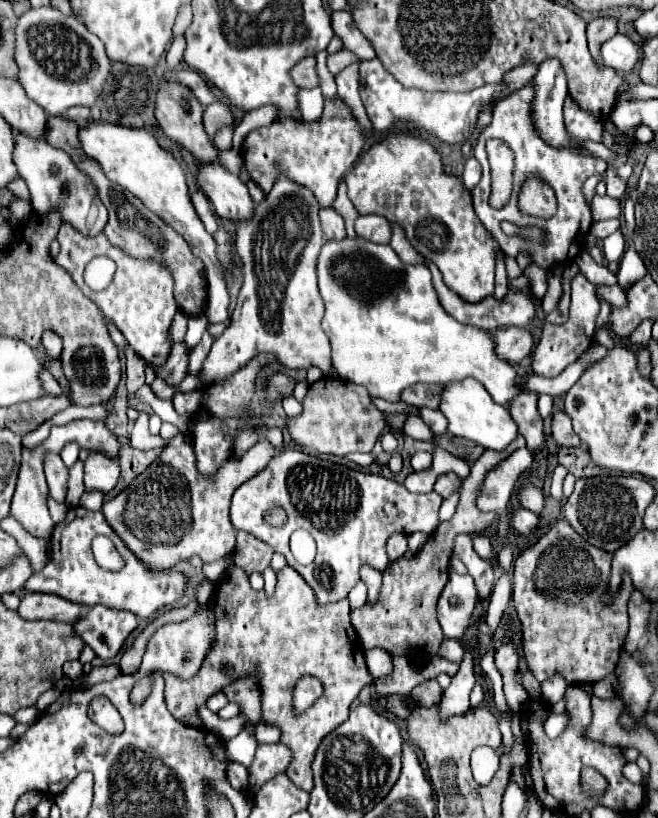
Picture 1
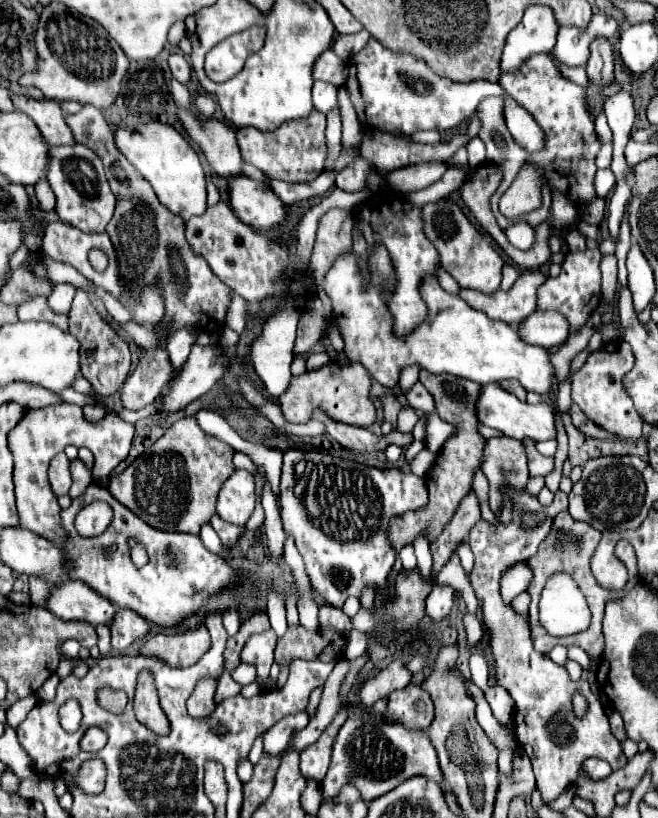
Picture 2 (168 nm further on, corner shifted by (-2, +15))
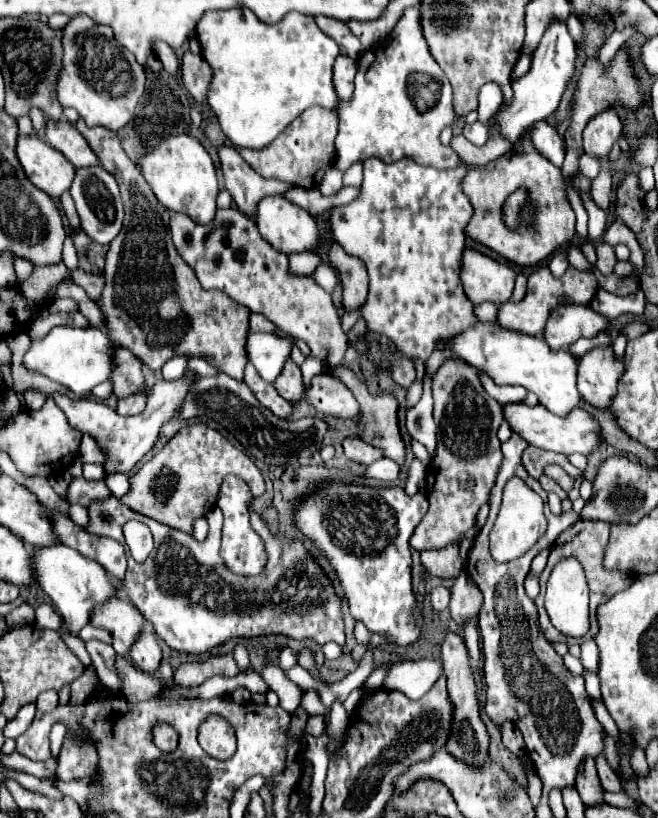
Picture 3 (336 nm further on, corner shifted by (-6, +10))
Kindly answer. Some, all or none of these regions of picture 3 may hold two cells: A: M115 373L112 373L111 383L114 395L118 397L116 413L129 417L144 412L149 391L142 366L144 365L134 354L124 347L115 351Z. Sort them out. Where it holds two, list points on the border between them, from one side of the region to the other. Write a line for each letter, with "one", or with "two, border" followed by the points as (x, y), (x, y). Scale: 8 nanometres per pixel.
A: two, border (146, 395), (134, 393), (119, 399)

